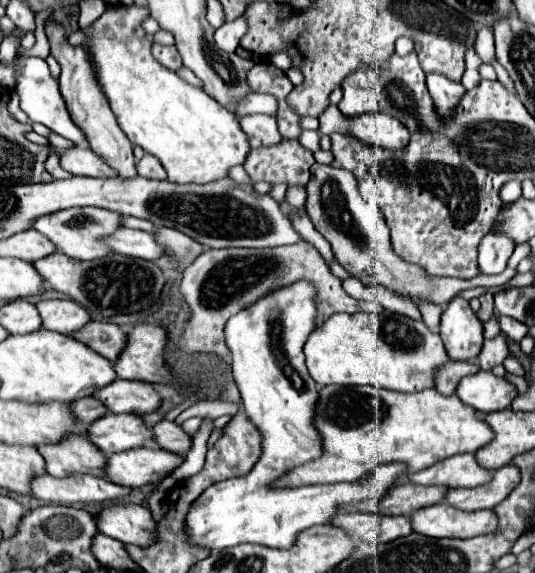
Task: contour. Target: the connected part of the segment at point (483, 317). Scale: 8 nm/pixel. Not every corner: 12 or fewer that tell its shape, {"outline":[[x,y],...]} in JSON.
{"outline":[[481,297],[479,321],[487,321],[493,315],[493,299]]}

